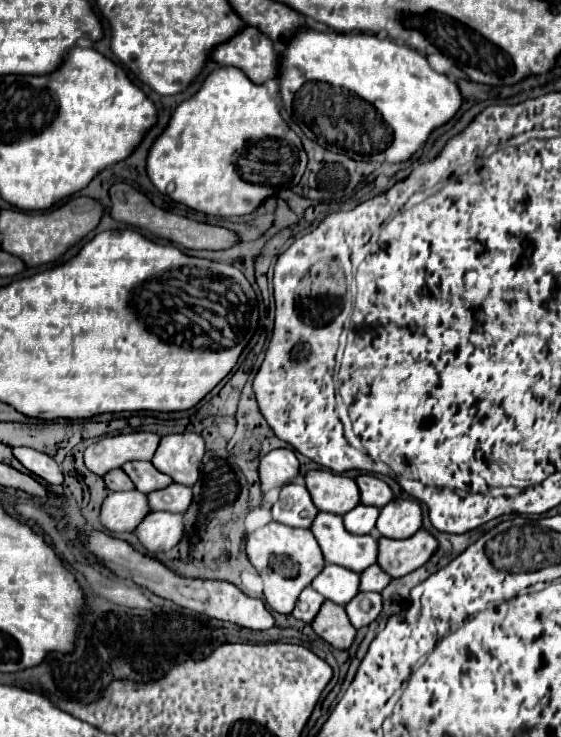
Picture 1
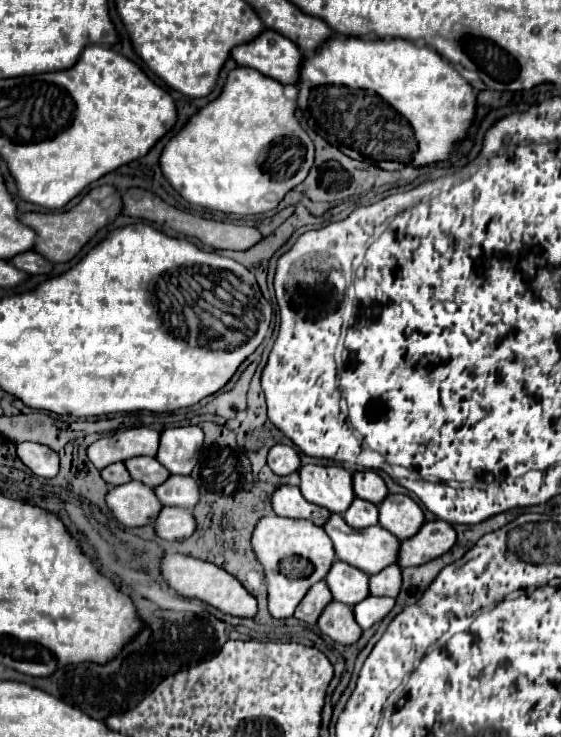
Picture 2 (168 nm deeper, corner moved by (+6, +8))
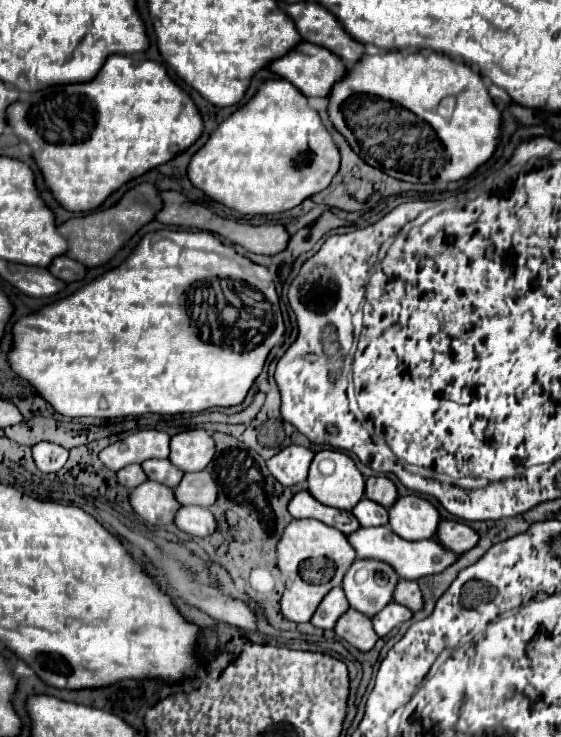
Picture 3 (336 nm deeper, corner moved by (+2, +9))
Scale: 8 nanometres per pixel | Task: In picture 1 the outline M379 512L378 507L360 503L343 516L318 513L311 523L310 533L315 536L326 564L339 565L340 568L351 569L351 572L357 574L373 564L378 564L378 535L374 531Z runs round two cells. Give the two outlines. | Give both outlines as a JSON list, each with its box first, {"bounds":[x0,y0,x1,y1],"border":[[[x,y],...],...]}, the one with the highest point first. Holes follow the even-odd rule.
[{"bounds":[342,503,380,535],"border":[[[360,503],[342,516],[343,526],[345,526],[347,531],[355,535],[372,534],[376,528],[379,512],[380,509],[378,509],[378,507],[367,506]]]},{"bounds":[310,512,378,574],"border":[[[320,512],[310,526],[310,533],[315,536],[323,553],[326,564],[339,565],[340,568],[351,569],[351,572],[361,574],[364,569],[378,564],[378,535],[355,535],[345,529],[342,516],[335,513]]]}]

